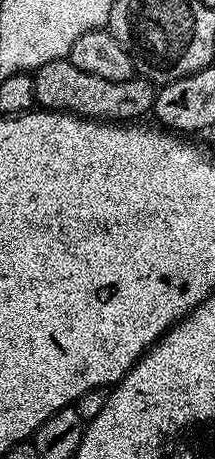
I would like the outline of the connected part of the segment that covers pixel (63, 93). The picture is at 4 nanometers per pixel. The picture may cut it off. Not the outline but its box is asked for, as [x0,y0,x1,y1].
[36,58,157,125]

